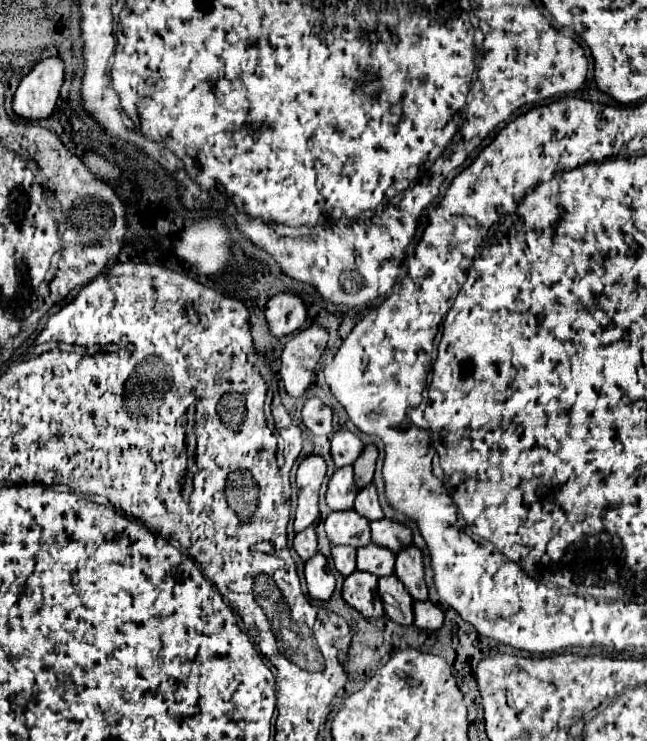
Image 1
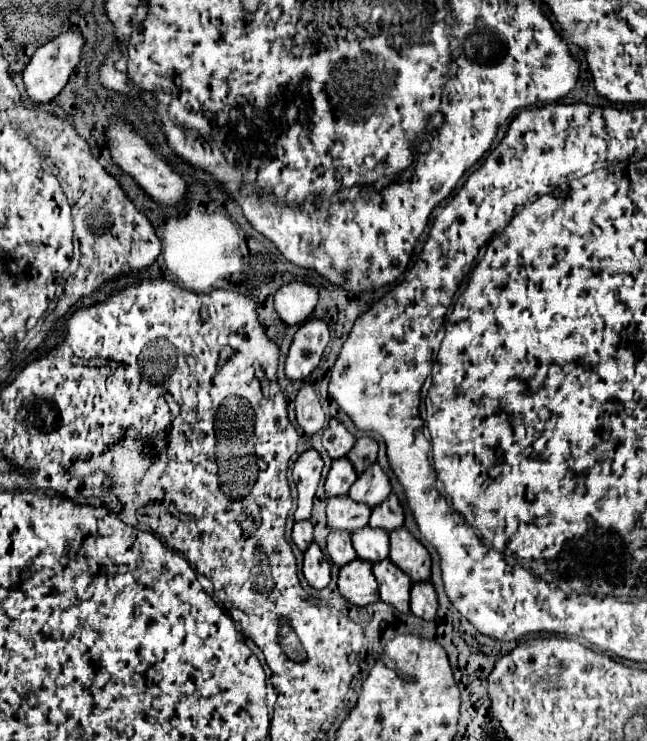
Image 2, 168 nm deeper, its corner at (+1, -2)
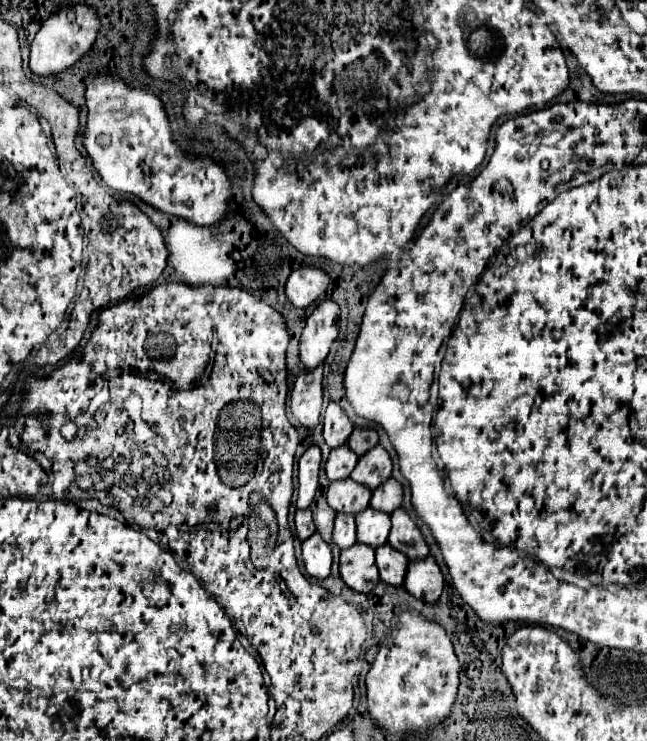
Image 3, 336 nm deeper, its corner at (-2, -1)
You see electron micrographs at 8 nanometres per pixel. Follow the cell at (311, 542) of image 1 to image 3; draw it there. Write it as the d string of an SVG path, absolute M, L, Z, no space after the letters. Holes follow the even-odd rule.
M297 511L295 513L295 531L301 541L309 539L315 533L315 523L311 517L311 511Z

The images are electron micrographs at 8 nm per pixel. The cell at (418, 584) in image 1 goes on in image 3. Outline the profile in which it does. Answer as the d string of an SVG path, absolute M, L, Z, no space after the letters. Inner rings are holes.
M399 509L391 515L393 527L389 533L389 545L395 551L401 551L409 557L409 561L415 559L425 559L429 557L429 547L419 531L419 527L415 525L415 521L405 513L405 509Z

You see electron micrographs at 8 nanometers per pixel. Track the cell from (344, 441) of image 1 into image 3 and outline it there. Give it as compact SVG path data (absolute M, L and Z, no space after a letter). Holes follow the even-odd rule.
M331 401L327 411L325 411L325 419L323 419L323 437L325 437L325 443L331 449L343 447L343 445L347 445L347 441L351 437L351 431L353 431L351 419L341 411L341 407L337 403Z

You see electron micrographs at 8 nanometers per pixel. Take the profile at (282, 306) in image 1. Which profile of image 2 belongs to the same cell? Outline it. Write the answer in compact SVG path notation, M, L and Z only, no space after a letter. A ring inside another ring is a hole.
M292 282L282 286L274 296L274 308L286 324L304 322L318 302L318 290L304 282Z

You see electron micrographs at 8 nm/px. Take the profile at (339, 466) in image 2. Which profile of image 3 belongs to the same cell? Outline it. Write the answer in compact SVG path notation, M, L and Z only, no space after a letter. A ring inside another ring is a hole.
M349 447L331 449L331 455L329 455L327 463L325 463L327 479L329 479L329 481L347 479L347 477L351 475L351 471L355 469L357 459L359 459L359 457L355 457L355 453L353 453Z

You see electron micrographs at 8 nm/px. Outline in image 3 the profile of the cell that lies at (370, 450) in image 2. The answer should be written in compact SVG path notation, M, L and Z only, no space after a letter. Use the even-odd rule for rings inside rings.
M355 427L351 439L347 441L347 445L351 447L351 451L357 457L363 457L367 451L371 451L375 445L379 445L379 435L375 429L359 429Z

